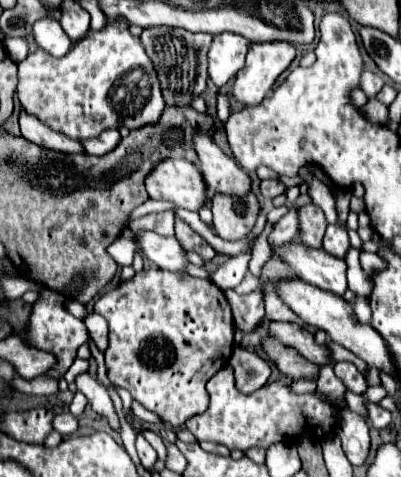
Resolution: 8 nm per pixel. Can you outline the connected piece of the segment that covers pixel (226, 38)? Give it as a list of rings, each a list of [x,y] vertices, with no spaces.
[[[223,32],[213,36],[213,44],[209,50],[209,78],[217,88],[225,86],[235,74],[245,66],[245,54],[249,48],[249,40],[231,32]]]

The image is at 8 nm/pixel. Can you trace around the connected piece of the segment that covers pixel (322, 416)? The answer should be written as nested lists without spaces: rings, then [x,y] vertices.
[[[225,364],[215,376],[213,376],[206,384],[207,392],[209,392],[209,408],[203,414],[197,414],[193,418],[189,418],[185,422],[185,428],[201,442],[201,440],[209,440],[215,444],[223,444],[229,450],[249,450],[253,446],[259,448],[269,448],[275,442],[283,442],[283,440],[295,440],[295,438],[323,438],[325,434],[329,434],[335,424],[337,424],[337,406],[331,404],[323,394],[313,392],[313,394],[293,394],[287,384],[283,382],[271,382],[265,384],[261,390],[253,392],[253,394],[241,394],[235,384],[233,384],[233,368],[231,364]]]

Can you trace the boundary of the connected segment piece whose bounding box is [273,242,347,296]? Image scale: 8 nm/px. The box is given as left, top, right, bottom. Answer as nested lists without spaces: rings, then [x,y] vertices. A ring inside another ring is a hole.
[[[289,242],[283,246],[275,246],[273,252],[281,254],[281,258],[297,272],[297,276],[321,290],[343,296],[347,290],[347,264],[341,258],[333,258],[325,250],[313,250],[301,244]]]

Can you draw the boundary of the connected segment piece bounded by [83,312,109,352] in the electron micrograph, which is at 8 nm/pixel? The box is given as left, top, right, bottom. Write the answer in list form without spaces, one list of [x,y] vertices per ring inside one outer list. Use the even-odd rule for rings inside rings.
[[[93,312],[93,314],[89,314],[83,322],[85,322],[85,326],[87,326],[91,338],[95,340],[97,348],[99,348],[101,352],[105,352],[105,348],[107,348],[107,344],[109,344],[109,338],[107,338],[107,322],[105,322],[105,318]]]

